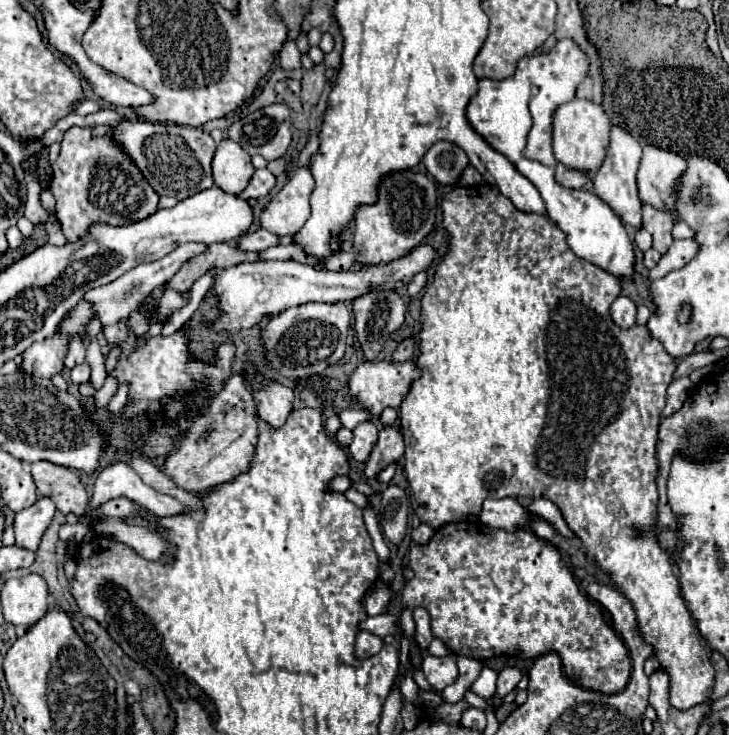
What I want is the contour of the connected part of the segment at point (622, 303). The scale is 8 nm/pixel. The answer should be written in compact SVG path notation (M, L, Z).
M617 296L617 300L611 304L609 308L613 322L619 328L631 328L635 326L635 314L637 314L637 306L631 298L627 296Z

